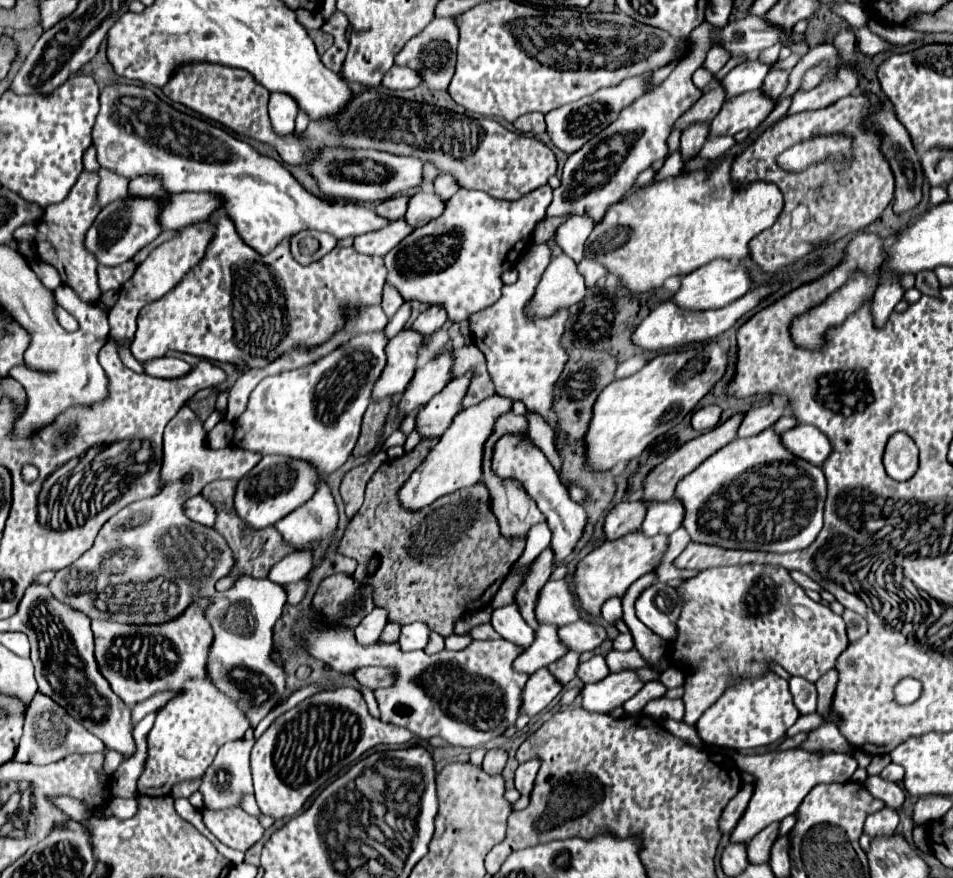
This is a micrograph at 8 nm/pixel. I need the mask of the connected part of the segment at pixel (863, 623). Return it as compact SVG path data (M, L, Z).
M845 610L843 612L843 618L847 622L847 634L849 634L849 640L853 642L853 638L861 638L868 631L867 620L857 614L857 612L851 612L851 610Z

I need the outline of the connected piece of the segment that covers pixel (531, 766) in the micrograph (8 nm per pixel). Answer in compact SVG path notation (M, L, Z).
M533 758L533 760L529 760L529 762L523 762L523 764L517 768L517 772L515 772L515 788L517 788L523 796L529 796L529 794L531 794L539 766L541 766L541 760Z

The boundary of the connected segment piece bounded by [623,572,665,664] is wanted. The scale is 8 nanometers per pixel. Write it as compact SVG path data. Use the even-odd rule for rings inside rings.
M649 572L649 574L645 574L645 576L641 576L635 584L631 584L629 586L629 590L625 592L625 596L623 596L623 620L627 622L627 626L629 626L629 630L631 630L631 634L633 634L633 640L635 640L635 648L639 650L639 654L641 656L645 656L645 660L649 662L649 664L657 664L659 662L659 658L663 656L663 652L665 652L665 642L657 636L657 634L653 634L647 626L643 626L641 622L639 622L639 618L635 616L635 600L637 600L637 596L647 588L647 586L651 586L653 582L655 582L655 572Z

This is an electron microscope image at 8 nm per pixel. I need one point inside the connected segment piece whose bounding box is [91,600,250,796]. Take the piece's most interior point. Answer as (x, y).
(188, 732)

